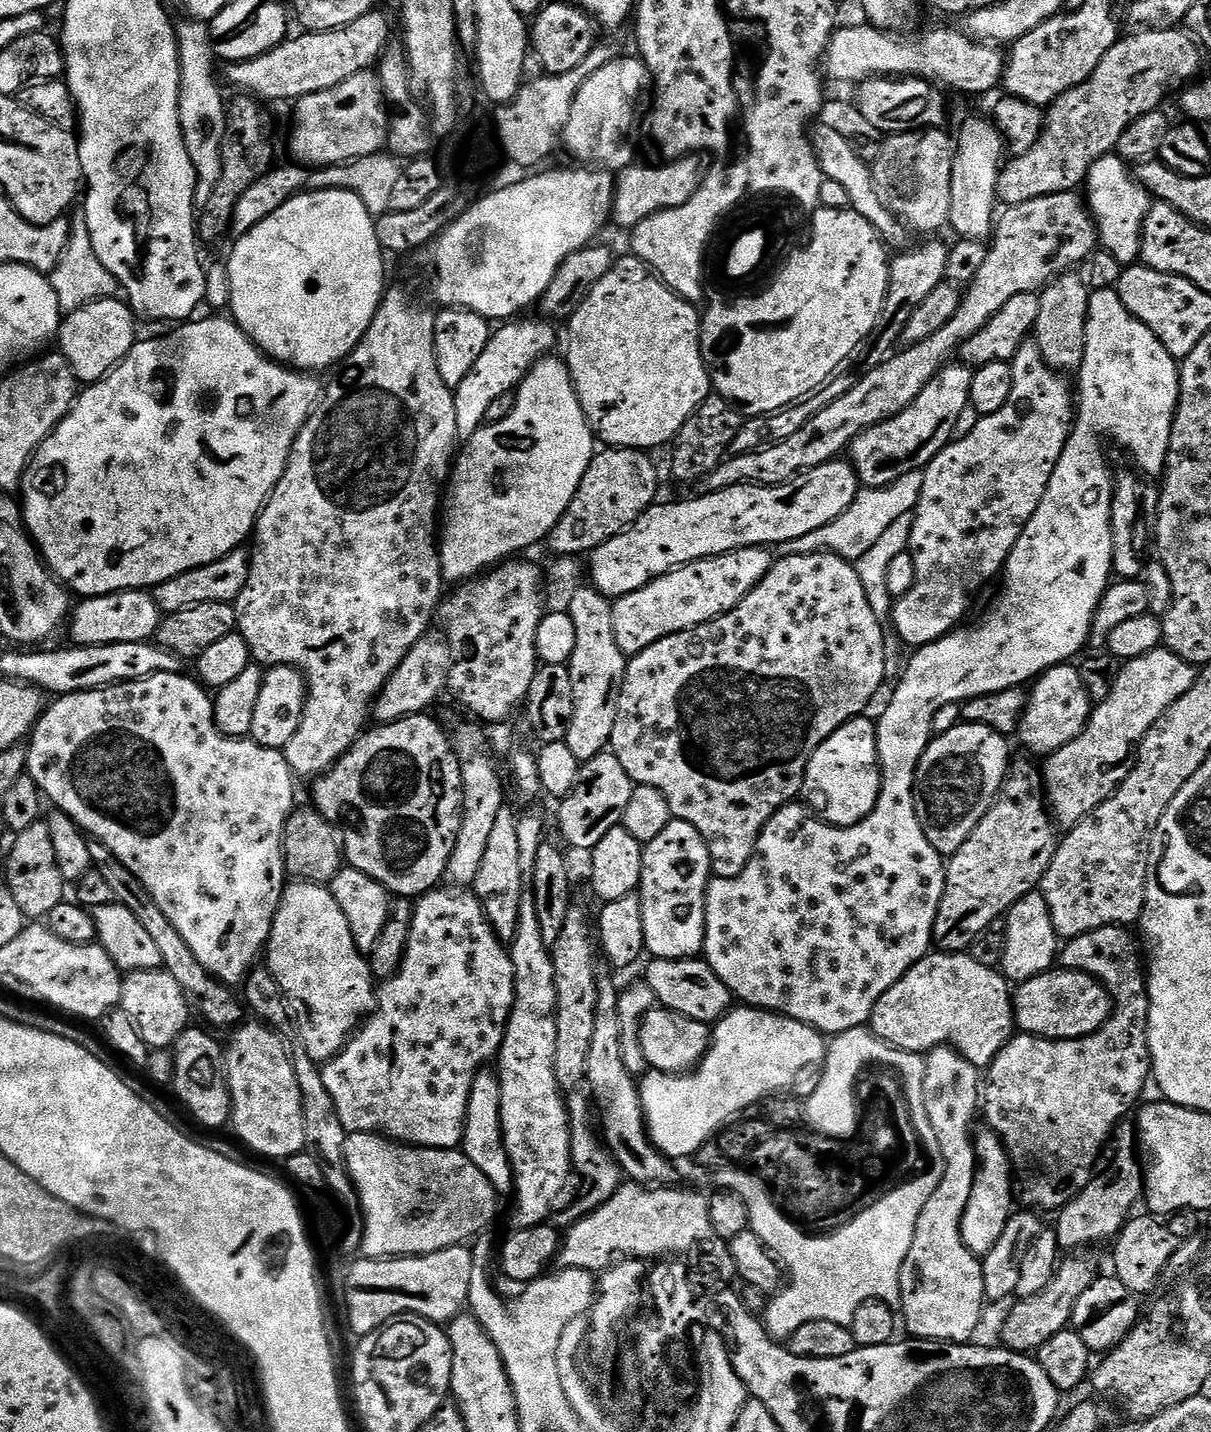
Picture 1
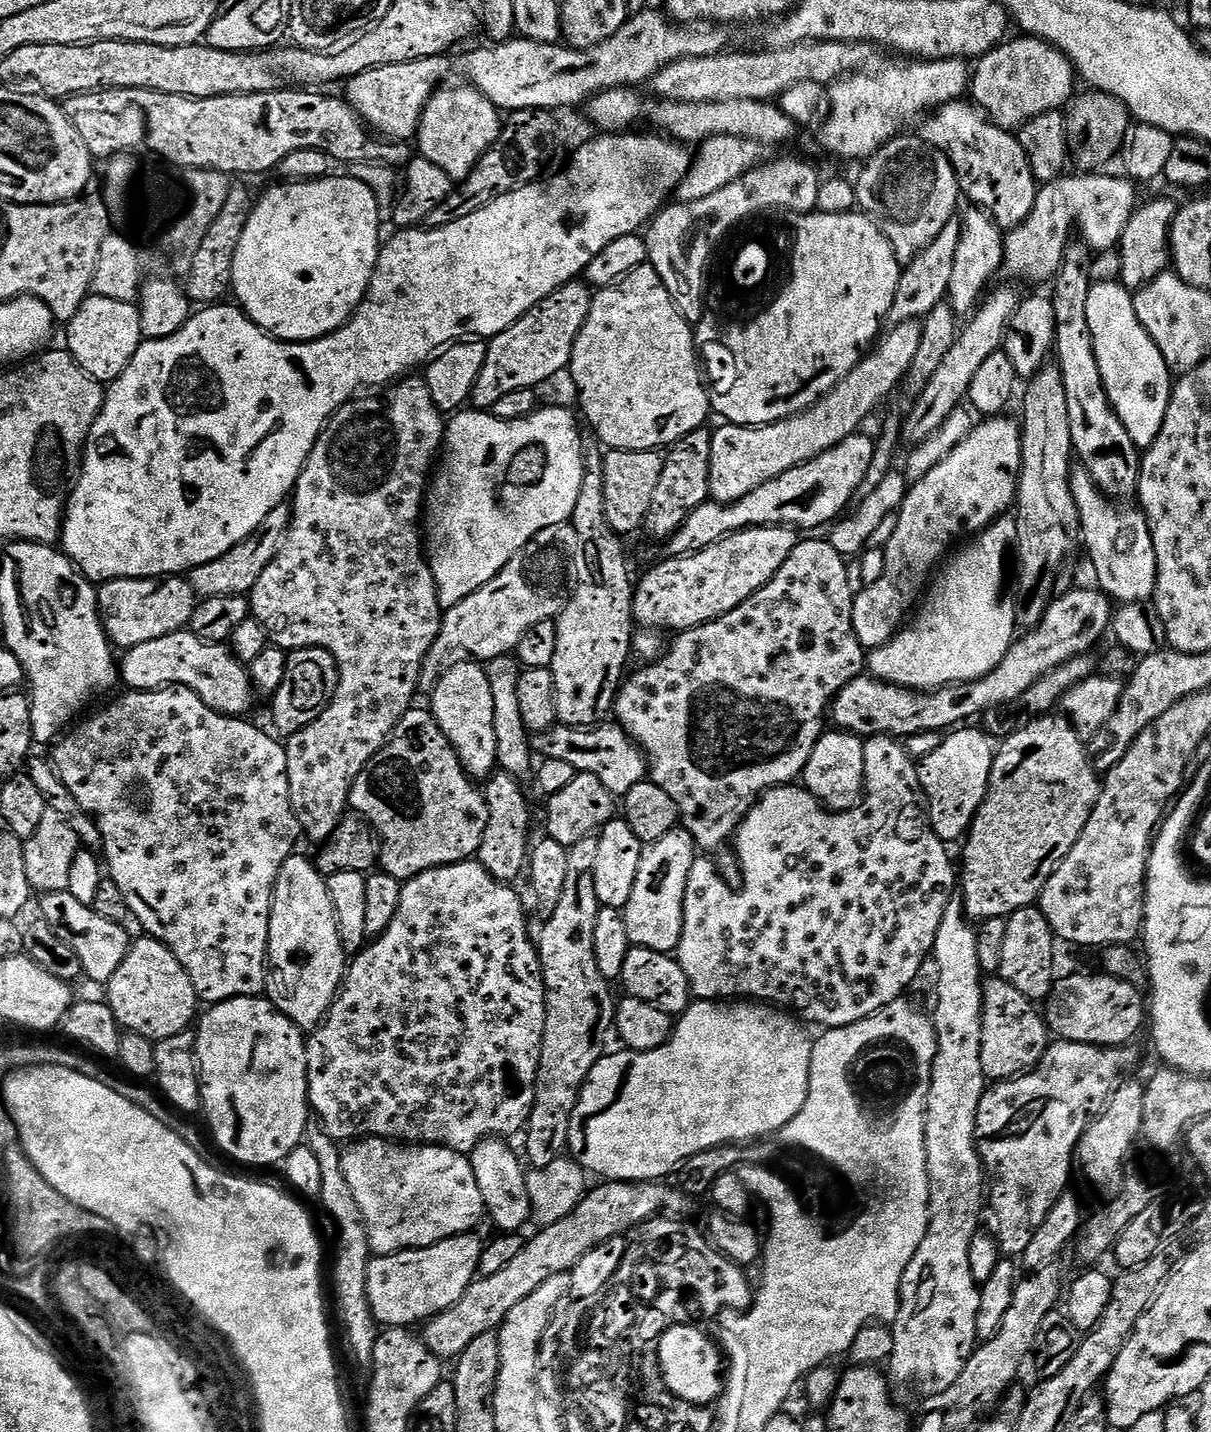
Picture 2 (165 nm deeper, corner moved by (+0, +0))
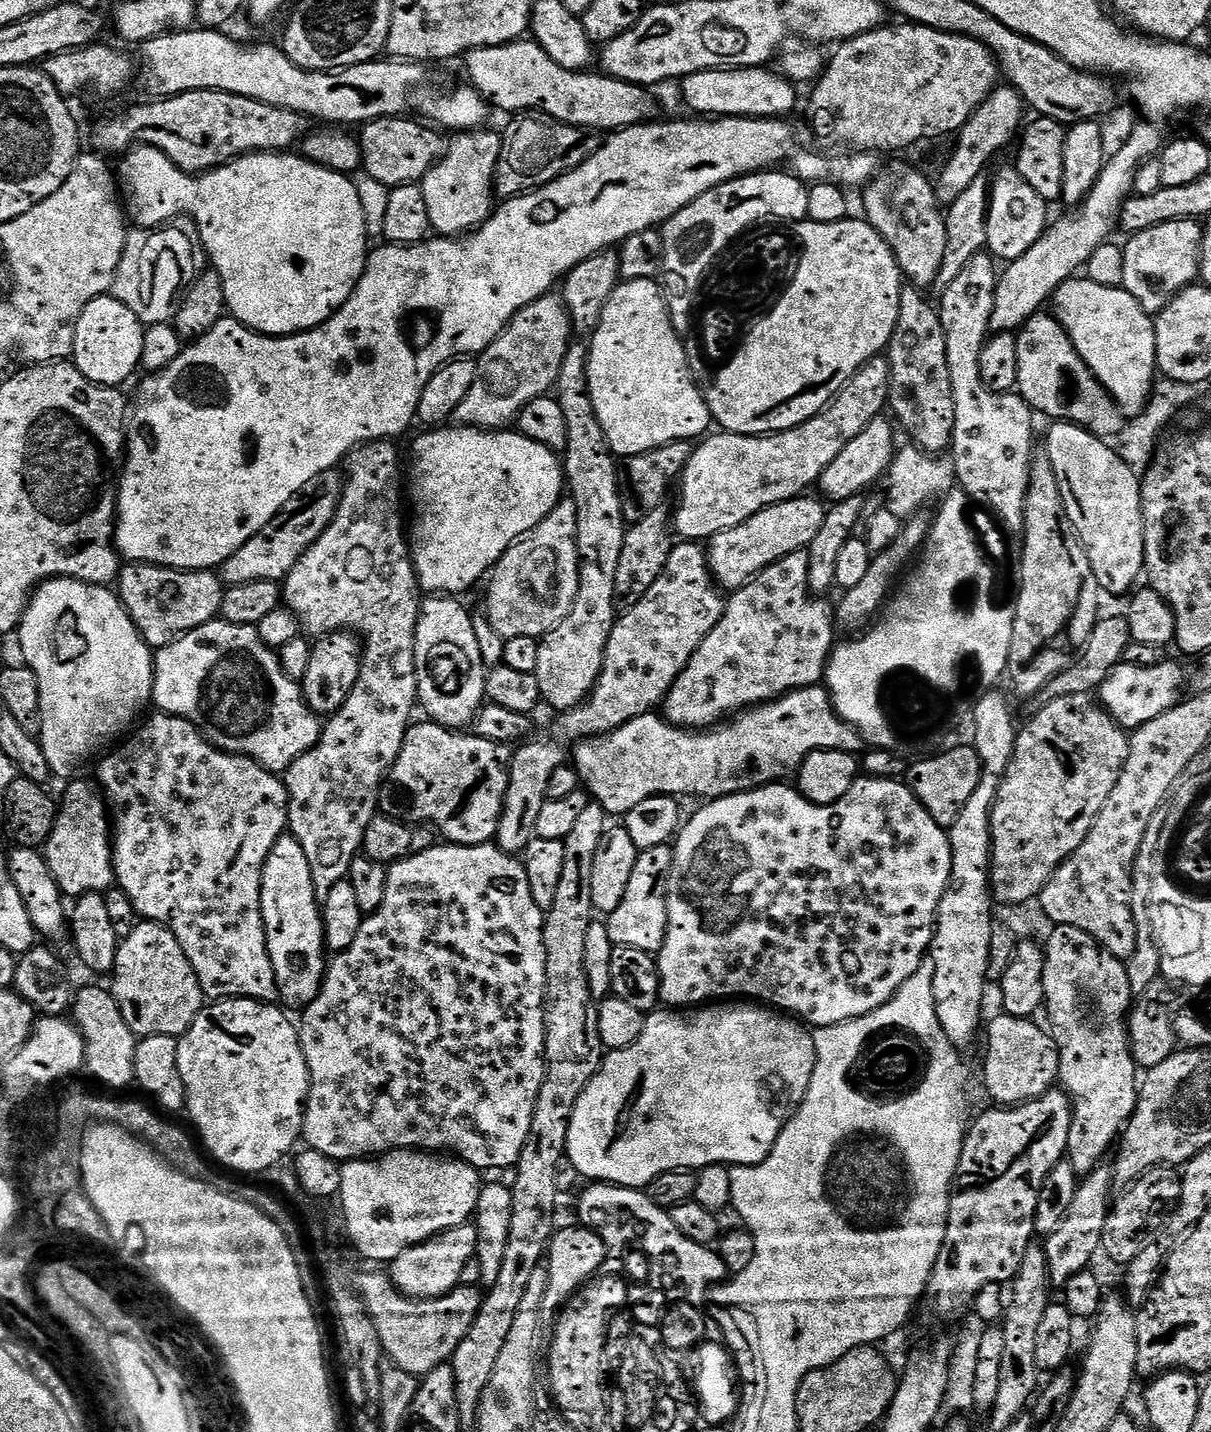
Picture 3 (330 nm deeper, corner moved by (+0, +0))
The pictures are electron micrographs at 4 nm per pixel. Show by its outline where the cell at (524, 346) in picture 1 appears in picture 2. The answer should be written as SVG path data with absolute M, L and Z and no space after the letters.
M579 279L572 280L547 296L539 306L531 308L525 316L518 318L514 326L491 337L487 341L486 362L482 362L478 382L474 382L471 407L490 410L498 398L513 390L539 389L540 384L554 379L563 368L565 371L572 362L574 342L578 342L578 334L582 326L586 326L593 295L593 289L587 283Z

